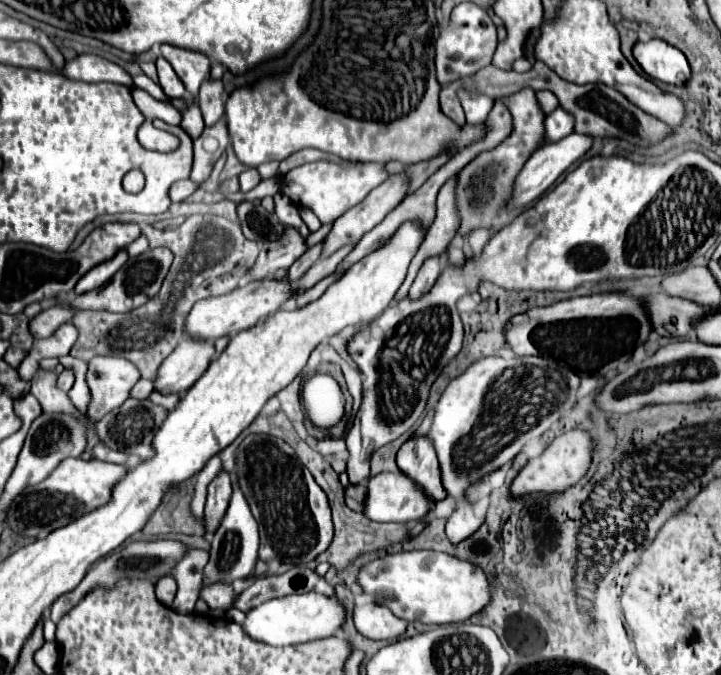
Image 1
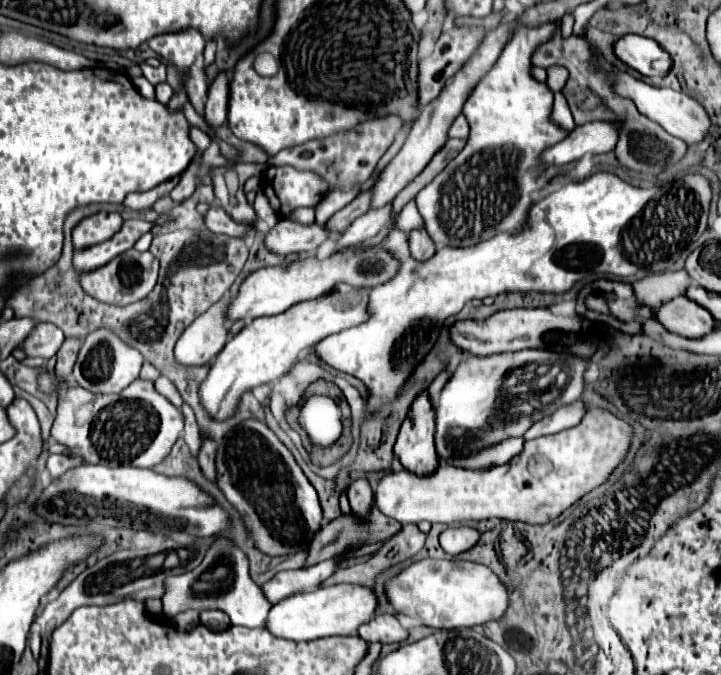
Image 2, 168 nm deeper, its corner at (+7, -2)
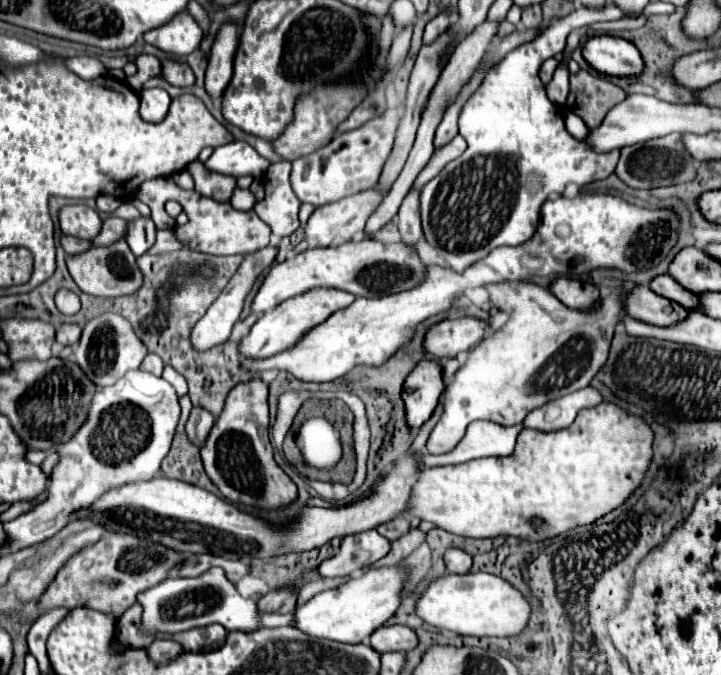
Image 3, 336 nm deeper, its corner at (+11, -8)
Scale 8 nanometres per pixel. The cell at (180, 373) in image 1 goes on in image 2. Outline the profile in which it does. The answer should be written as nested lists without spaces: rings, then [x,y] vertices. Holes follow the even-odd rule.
[[[222,299],[218,303],[214,303],[208,311],[204,311],[200,317],[196,317],[188,327],[186,331],[182,333],[182,337],[178,339],[176,343],[176,359],[182,363],[182,365],[206,365],[210,361],[216,359],[216,355],[222,351],[222,347],[226,345],[228,341],[228,317],[224,317],[224,313],[228,311],[228,305],[230,305],[230,299]]]

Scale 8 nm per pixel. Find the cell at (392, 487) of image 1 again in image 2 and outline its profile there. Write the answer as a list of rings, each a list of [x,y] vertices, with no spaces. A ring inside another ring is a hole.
[[[592,407],[580,421],[580,425],[560,431],[556,435],[548,437],[538,437],[536,441],[526,441],[524,449],[520,455],[516,455],[512,461],[504,465],[494,465],[492,469],[462,469],[462,467],[438,467],[432,477],[416,477],[416,473],[408,473],[406,469],[394,471],[386,475],[376,487],[376,507],[400,521],[402,525],[406,523],[420,523],[420,521],[430,521],[430,523],[462,523],[462,521],[484,521],[490,517],[496,519],[508,519],[508,521],[522,521],[530,525],[544,525],[556,517],[560,517],[568,507],[572,507],[578,499],[600,487],[602,483],[608,481],[612,471],[624,461],[630,443],[632,443],[634,431],[632,427],[612,415],[606,409]]]

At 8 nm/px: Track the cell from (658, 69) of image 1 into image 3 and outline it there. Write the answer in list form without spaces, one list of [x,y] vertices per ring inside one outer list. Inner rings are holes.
[[[590,37],[584,45],[584,59],[604,75],[632,77],[644,73],[644,59],[640,51],[634,43],[620,37]]]

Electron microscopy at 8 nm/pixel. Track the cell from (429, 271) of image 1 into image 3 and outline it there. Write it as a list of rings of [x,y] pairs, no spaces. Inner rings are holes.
[[[410,191],[406,195],[400,211],[398,211],[398,231],[402,237],[402,243],[414,247],[424,235],[420,227],[420,209],[418,209],[418,191]]]

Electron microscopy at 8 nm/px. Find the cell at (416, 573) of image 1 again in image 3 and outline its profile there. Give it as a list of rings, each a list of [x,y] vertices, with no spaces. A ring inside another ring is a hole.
[[[466,573],[466,575],[442,575],[434,579],[426,591],[418,597],[416,615],[446,631],[454,631],[458,635],[476,635],[476,637],[510,637],[518,635],[530,615],[530,605],[508,581],[490,575],[490,573]]]

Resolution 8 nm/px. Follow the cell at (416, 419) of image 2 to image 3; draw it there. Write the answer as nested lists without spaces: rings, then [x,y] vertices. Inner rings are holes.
[[[428,359],[420,361],[412,375],[408,375],[402,391],[410,429],[420,429],[432,417],[442,391],[444,383],[440,367]]]

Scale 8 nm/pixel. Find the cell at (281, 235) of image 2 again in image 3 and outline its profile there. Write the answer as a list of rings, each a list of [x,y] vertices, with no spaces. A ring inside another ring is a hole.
[[[362,191],[340,203],[328,203],[318,207],[308,223],[304,225],[304,235],[310,247],[332,247],[350,241],[356,233],[364,229],[364,219],[380,205],[380,199],[372,203],[372,191]]]

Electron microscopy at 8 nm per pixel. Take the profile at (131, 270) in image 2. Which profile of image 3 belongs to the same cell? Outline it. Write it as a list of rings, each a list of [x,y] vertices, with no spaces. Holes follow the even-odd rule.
[[[118,241],[110,247],[94,247],[82,255],[68,257],[68,271],[82,293],[96,297],[122,297],[134,295],[142,287],[142,271],[136,265],[136,255],[130,251],[126,241]]]

